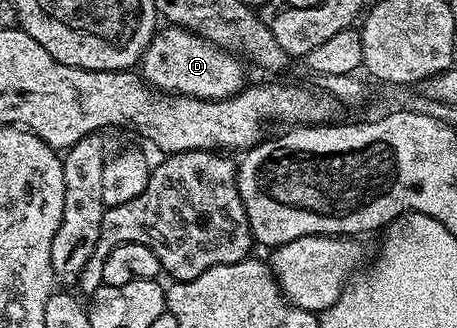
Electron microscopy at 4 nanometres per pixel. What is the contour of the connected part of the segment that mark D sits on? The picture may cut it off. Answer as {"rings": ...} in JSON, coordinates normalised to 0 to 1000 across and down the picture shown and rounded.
{"rings":[[[374,73],[344,88],[315,174],[302,192],[304,223],[326,262],[363,287],[405,287],[418,299],[501,299],[534,271],[534,201],[503,152],[470,140],[438,104]]]}

